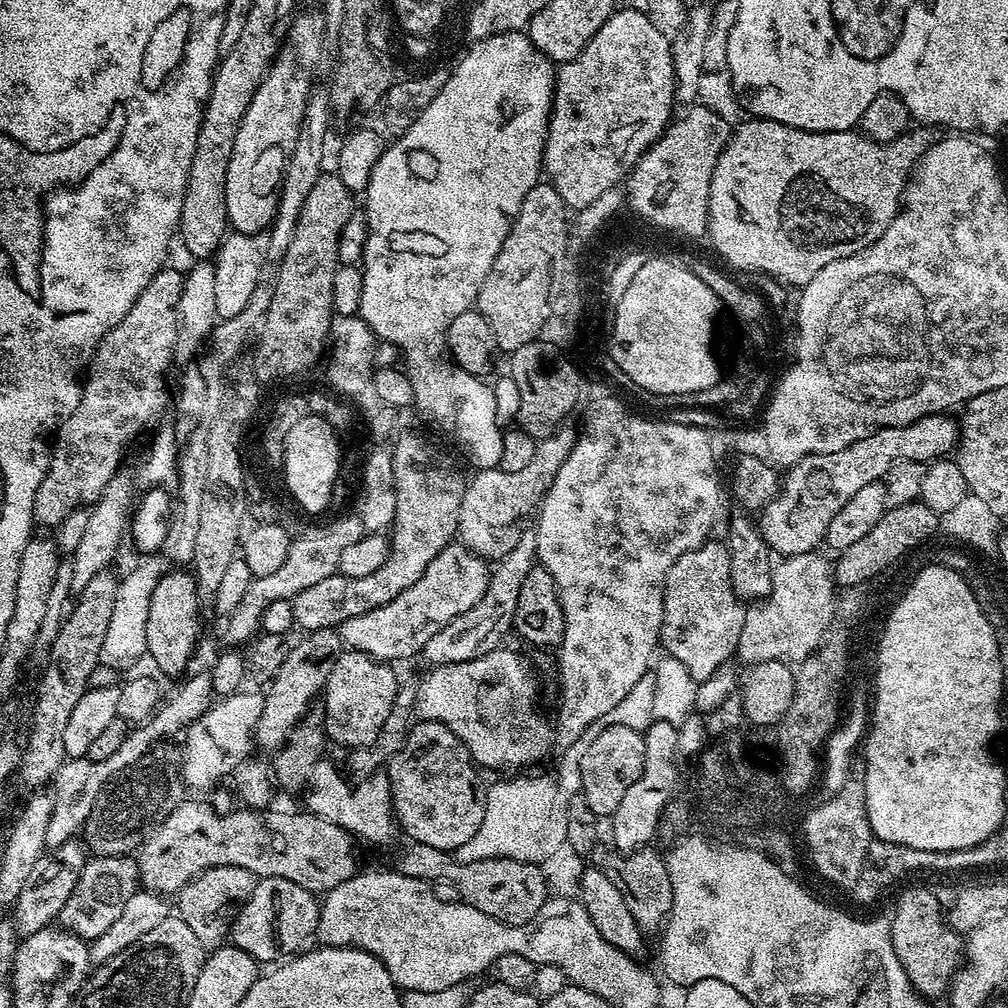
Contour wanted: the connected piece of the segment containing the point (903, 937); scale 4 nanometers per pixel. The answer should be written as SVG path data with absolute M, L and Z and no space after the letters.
M910 888L904 891L890 918L891 945L895 956L902 963L909 985L925 999L943 997L951 979L961 967L964 958L963 937L953 931L943 916L944 906L937 896L926 888Z

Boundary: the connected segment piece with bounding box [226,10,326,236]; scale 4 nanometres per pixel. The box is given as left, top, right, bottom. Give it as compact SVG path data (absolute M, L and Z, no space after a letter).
M316 10L302 12L288 25L288 34L284 37L284 43L280 45L280 50L276 53L266 78L258 86L254 98L250 98L250 106L246 106L242 126L238 126L238 134L234 138L234 150L230 154L230 166L226 170L226 210L229 225L242 234L254 236L263 233L271 229L272 221L276 219L276 206L280 202L279 191L284 178L284 167L288 165L288 154L296 149L308 97L314 91L312 83L315 82L316 71L324 60L324 36L326 37L324 17Z

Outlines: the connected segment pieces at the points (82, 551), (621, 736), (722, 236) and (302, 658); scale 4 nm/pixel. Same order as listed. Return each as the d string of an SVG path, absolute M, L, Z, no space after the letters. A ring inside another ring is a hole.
M123 474L113 476L112 481L100 491L100 497L91 505L86 530L82 533L82 539L78 541L76 549L70 553L70 588L73 593L79 594L86 582L94 578L94 574L109 567L108 560L115 558L116 551L120 548L120 539L123 536L125 539L133 507L134 494L132 496L131 482Z
M610 726L602 730L602 735L595 740L587 752L586 758L582 758L582 782L580 790L590 802L590 810L601 818L611 818L614 810L622 802L626 790L638 782L642 774L642 766L646 762L646 742L643 732L630 730L630 726Z
M748 118L745 124L735 125L734 131L728 137L728 144L722 150L718 162L714 166L714 174L710 178L710 198L708 199L708 230L707 239L712 239L716 252L728 264L741 268L744 272L765 272L773 276L780 284L793 284L796 290L804 287L830 262L838 262L842 258L850 258L850 254L858 254L863 248L869 248L894 222L902 207L904 189L912 174L912 169L922 158L922 154L934 143L934 136L931 136L929 129L924 126L916 126L898 137L889 144L879 144L870 137L861 134L856 130L847 132L807 132L794 126L786 126L782 122L773 120L762 120L759 118Z
M323 628L301 635L297 639L294 650L290 650L286 662L282 662L278 674L274 674L263 693L262 714L258 718L254 733L257 749L278 750L282 747L290 730L294 730L297 722L307 714L317 697L323 693L326 678L330 678L330 670L334 670L334 662L340 657L341 651L340 633L334 628Z

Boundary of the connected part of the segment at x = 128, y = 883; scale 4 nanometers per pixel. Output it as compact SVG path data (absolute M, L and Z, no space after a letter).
M131 855L92 856L80 871L74 890L70 890L70 896L62 906L59 927L86 941L96 940L98 934L106 934L106 929L117 920L118 914L122 914L126 898L138 891L139 881L140 868Z

